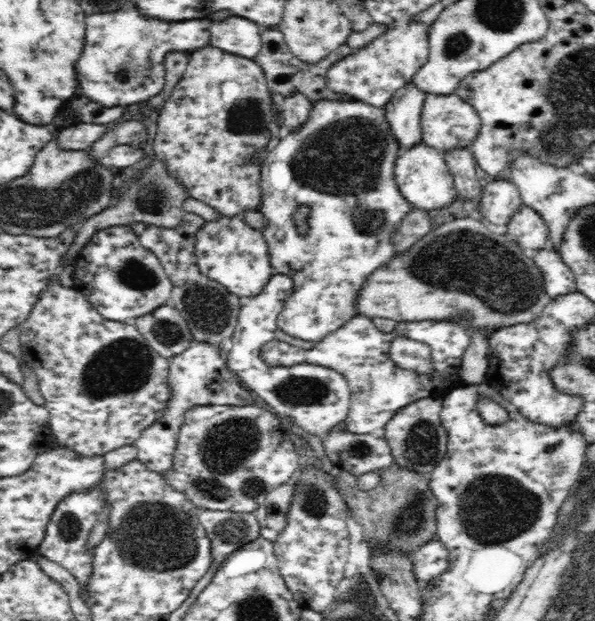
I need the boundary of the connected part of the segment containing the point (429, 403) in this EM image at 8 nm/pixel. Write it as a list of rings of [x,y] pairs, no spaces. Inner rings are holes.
[[[418,399],[398,411],[386,423],[381,434],[392,449],[395,465],[412,472],[429,474],[438,465],[438,462],[446,456],[447,436],[439,417],[441,408],[442,399]]]

